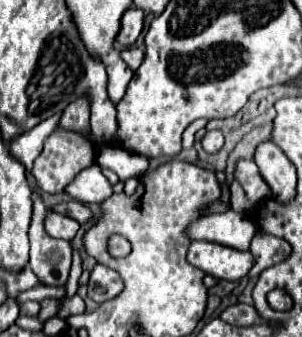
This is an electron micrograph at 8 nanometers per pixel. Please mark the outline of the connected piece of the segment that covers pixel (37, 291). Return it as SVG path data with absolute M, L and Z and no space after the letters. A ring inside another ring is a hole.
M39 285L37 287L34 287L32 289L29 289L25 292L20 293L17 296L17 300L19 304L23 304L26 301L29 300L35 300L38 302L41 302L44 299L47 298L62 298L66 295L66 288L65 287L49 287L45 285ZM63 289L63 291L61 291Z

